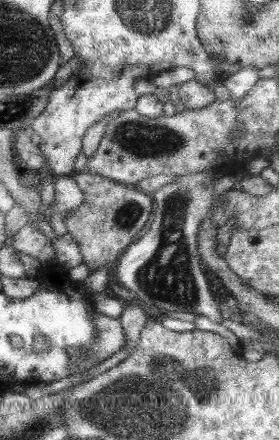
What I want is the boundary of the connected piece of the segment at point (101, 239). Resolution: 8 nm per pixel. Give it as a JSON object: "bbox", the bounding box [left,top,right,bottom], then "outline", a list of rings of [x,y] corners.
{"bbox":[63,170,154,276],"outline":[[[84,170],[72,173],[71,177],[83,193],[83,202],[63,219],[66,233],[77,243],[83,266],[87,266],[90,271],[105,266],[109,276],[113,276],[117,258],[147,226],[154,200],[129,185]]]}

